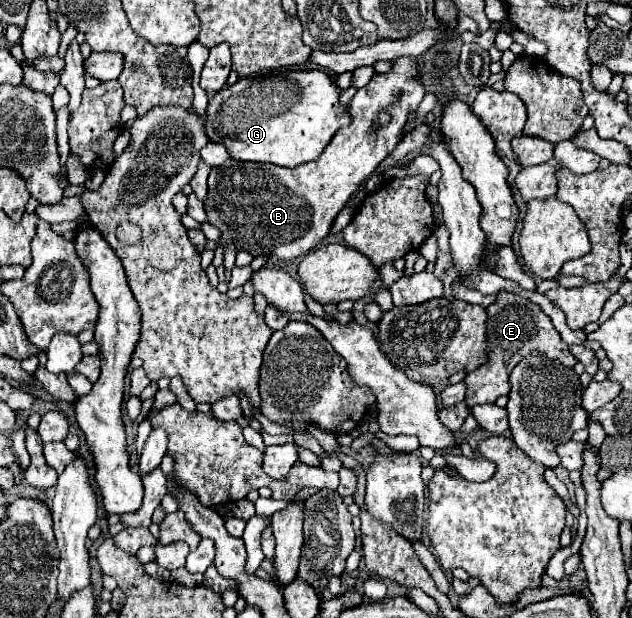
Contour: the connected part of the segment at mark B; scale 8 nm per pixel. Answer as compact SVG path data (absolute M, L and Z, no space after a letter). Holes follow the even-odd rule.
M399 58L393 62L391 72L375 74L375 78L359 88L349 102L351 124L341 128L323 154L311 164L279 168L275 164L227 158L225 164L213 168L203 206L207 222L221 232L221 242L235 250L245 250L253 258L269 256L279 262L295 260L319 246L331 232L331 226L347 200L401 142L407 114L417 110L425 96L421 82L413 80L415 74L419 74L415 58ZM381 110L387 110L393 120L373 132L373 120Z

